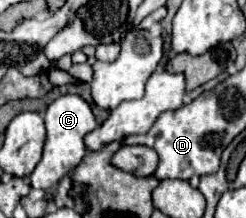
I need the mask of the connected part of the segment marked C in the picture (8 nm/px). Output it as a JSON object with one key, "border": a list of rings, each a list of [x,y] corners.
{"border":[[[63,95],[63,97],[55,99],[47,107],[45,125],[47,125],[47,141],[45,141],[43,157],[37,163],[37,167],[33,169],[29,181],[31,181],[31,187],[49,191],[67,173],[71,173],[73,167],[77,167],[77,163],[81,163],[83,155],[87,153],[87,147],[83,143],[83,137],[97,127],[97,121],[95,121],[95,115],[93,115],[89,103],[83,97],[79,97],[79,95]]]}

